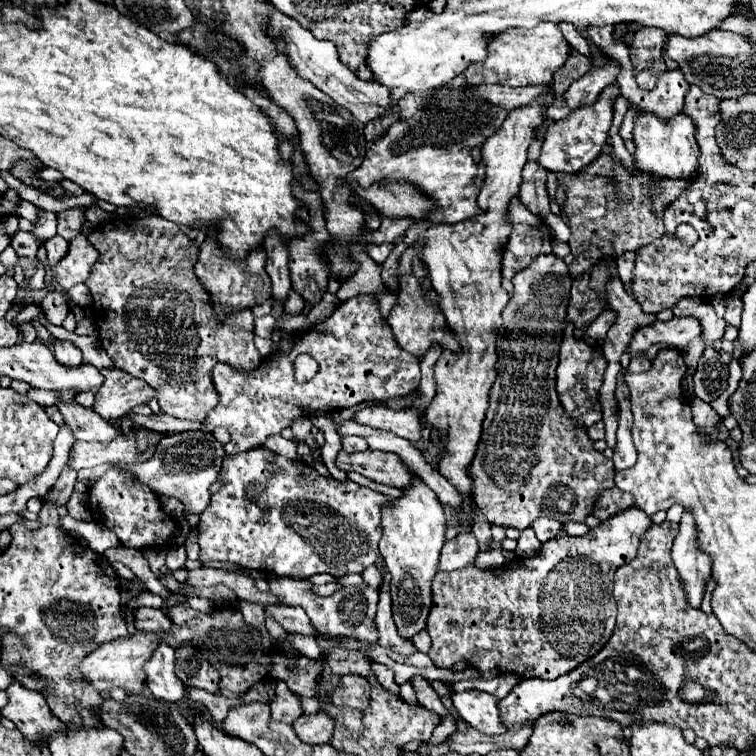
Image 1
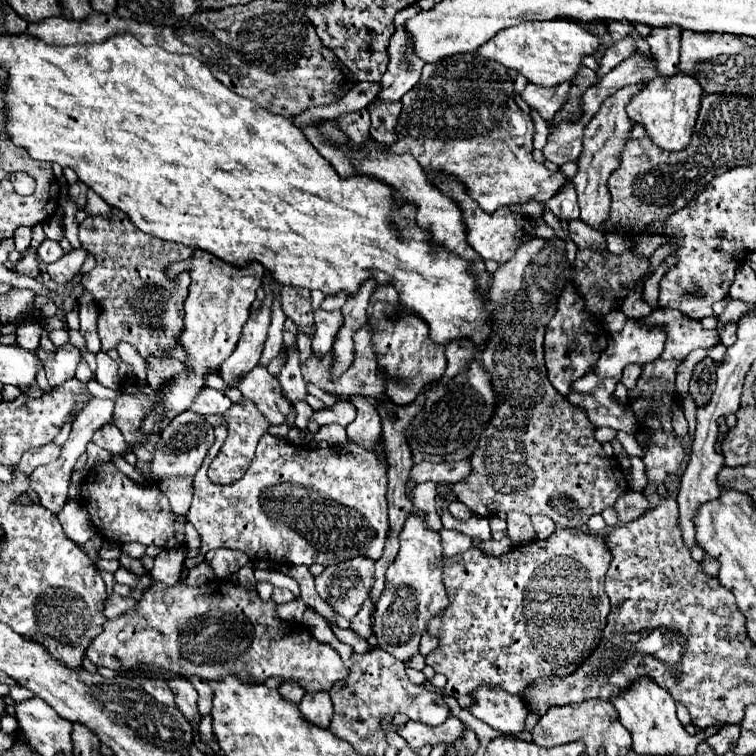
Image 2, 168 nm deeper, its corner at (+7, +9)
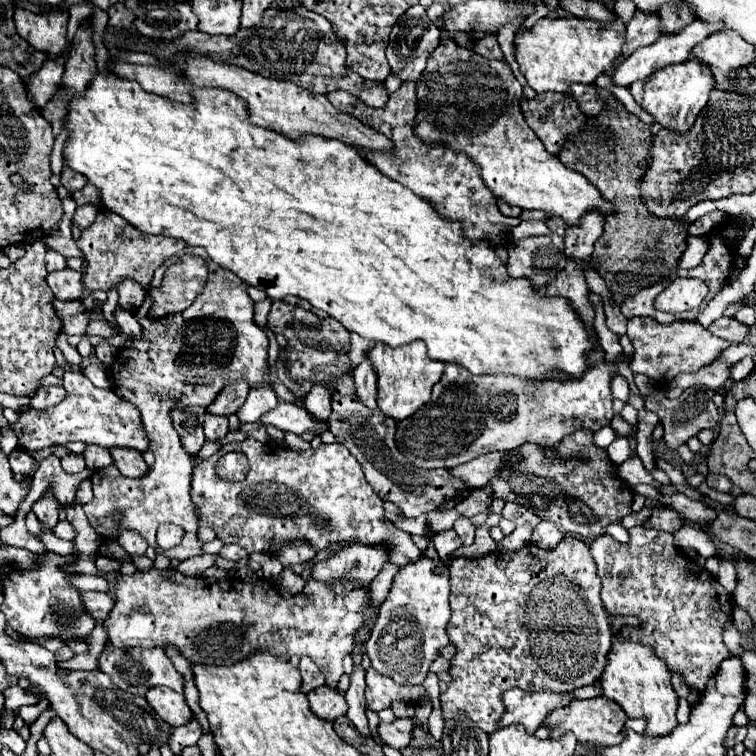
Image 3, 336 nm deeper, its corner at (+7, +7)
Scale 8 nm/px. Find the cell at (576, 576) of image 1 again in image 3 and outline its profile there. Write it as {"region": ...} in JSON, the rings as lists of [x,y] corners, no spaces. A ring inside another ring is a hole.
{"region":[[[565,535],[563,541],[559,541],[559,545],[555,549],[541,549],[537,545],[525,545],[523,549],[519,551],[493,551],[485,557],[479,557],[479,559],[467,559],[467,557],[455,557],[449,561],[449,573],[451,573],[451,619],[449,619],[449,625],[447,625],[447,635],[449,635],[449,641],[451,645],[455,647],[455,657],[449,661],[449,675],[451,675],[451,681],[447,683],[447,691],[441,693],[441,709],[443,709],[443,719],[453,719],[457,715],[465,715],[467,719],[471,719],[477,727],[481,727],[485,733],[493,733],[497,731],[497,719],[501,715],[503,709],[495,709],[497,703],[501,705],[501,693],[507,691],[507,689],[513,689],[513,687],[519,687],[519,689],[525,689],[525,691],[553,691],[553,693],[569,693],[577,687],[583,687],[583,685],[591,685],[595,683],[605,665],[607,665],[607,655],[611,651],[611,639],[613,639],[613,633],[611,633],[611,623],[607,619],[607,611],[601,603],[601,579],[597,575],[597,565],[589,553],[589,545],[571,537],[571,535]]]}

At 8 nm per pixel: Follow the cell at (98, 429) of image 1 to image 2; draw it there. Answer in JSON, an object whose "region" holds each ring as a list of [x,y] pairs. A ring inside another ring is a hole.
{"region":[[[107,423],[105,427],[101,427],[95,435],[93,435],[93,443],[107,449],[109,453],[113,455],[121,455],[127,451],[127,443],[121,435],[121,431],[113,425],[113,423]]]}

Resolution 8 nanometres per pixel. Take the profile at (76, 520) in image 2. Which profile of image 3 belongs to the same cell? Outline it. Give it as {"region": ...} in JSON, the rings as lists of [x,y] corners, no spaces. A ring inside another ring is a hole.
{"region":[[[59,521],[55,525],[55,529],[53,529],[53,535],[57,535],[59,539],[69,539],[71,541],[77,535],[77,531],[75,531],[75,527],[69,521]]]}

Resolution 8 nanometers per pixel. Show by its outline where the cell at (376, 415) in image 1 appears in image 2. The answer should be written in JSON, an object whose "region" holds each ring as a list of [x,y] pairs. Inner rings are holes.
{"region":[[[339,401],[331,407],[325,407],[321,411],[315,411],[311,415],[311,421],[315,421],[319,427],[323,425],[331,425],[331,423],[337,423],[337,425],[343,425],[347,427],[355,417],[355,409],[349,401]]]}

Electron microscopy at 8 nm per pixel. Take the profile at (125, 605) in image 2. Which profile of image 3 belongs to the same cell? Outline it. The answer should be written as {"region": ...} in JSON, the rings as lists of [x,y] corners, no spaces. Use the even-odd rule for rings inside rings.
{"region":[[[93,591],[85,593],[85,607],[89,607],[91,615],[99,623],[103,623],[107,619],[109,611],[113,609],[113,605],[115,605],[115,601],[107,593],[93,593]]]}

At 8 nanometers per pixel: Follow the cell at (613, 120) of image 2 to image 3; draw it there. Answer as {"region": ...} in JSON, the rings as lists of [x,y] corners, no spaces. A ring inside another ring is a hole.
{"region":[[[589,211],[583,215],[575,227],[565,233],[565,253],[569,257],[587,259],[593,253],[593,243],[601,237],[605,227],[605,215],[601,211]]]}

